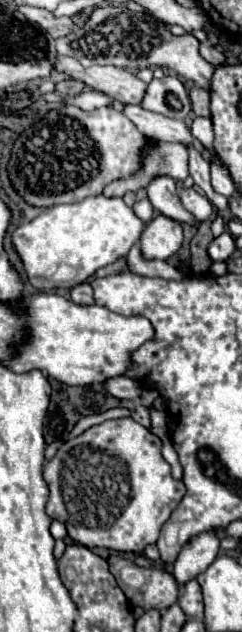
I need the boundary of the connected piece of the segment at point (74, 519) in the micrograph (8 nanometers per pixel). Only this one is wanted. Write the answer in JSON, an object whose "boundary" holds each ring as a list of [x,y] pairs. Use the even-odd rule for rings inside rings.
{"boundary":[[[134,418],[106,420],[64,442],[56,456],[44,466],[44,480],[50,488],[46,514],[52,520],[66,524],[68,536],[86,548],[142,554],[148,544],[156,544],[162,524],[172,516],[186,494],[186,486],[176,482],[170,470],[170,464],[162,458],[162,440],[156,434],[138,424]]]}

